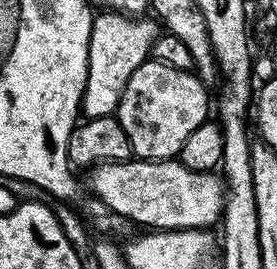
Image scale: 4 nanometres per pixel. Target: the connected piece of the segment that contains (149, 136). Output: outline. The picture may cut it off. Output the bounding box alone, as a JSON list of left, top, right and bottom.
[117,58,208,159]

